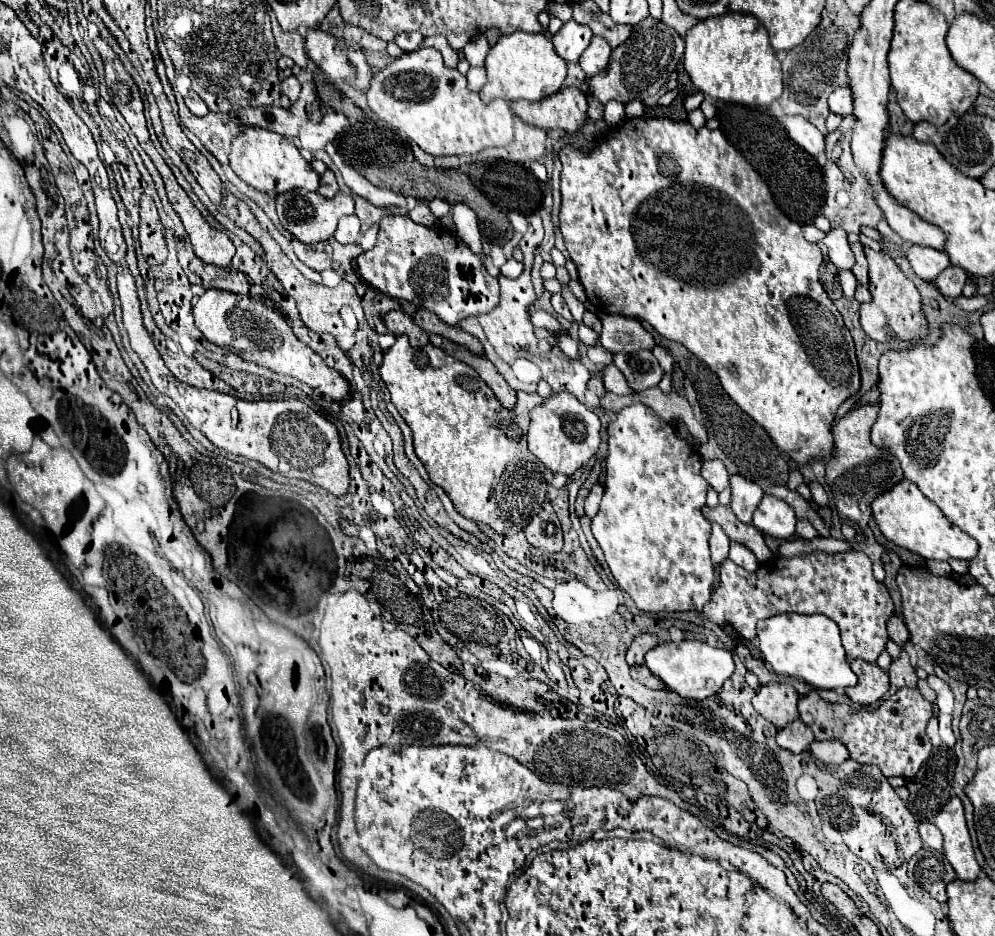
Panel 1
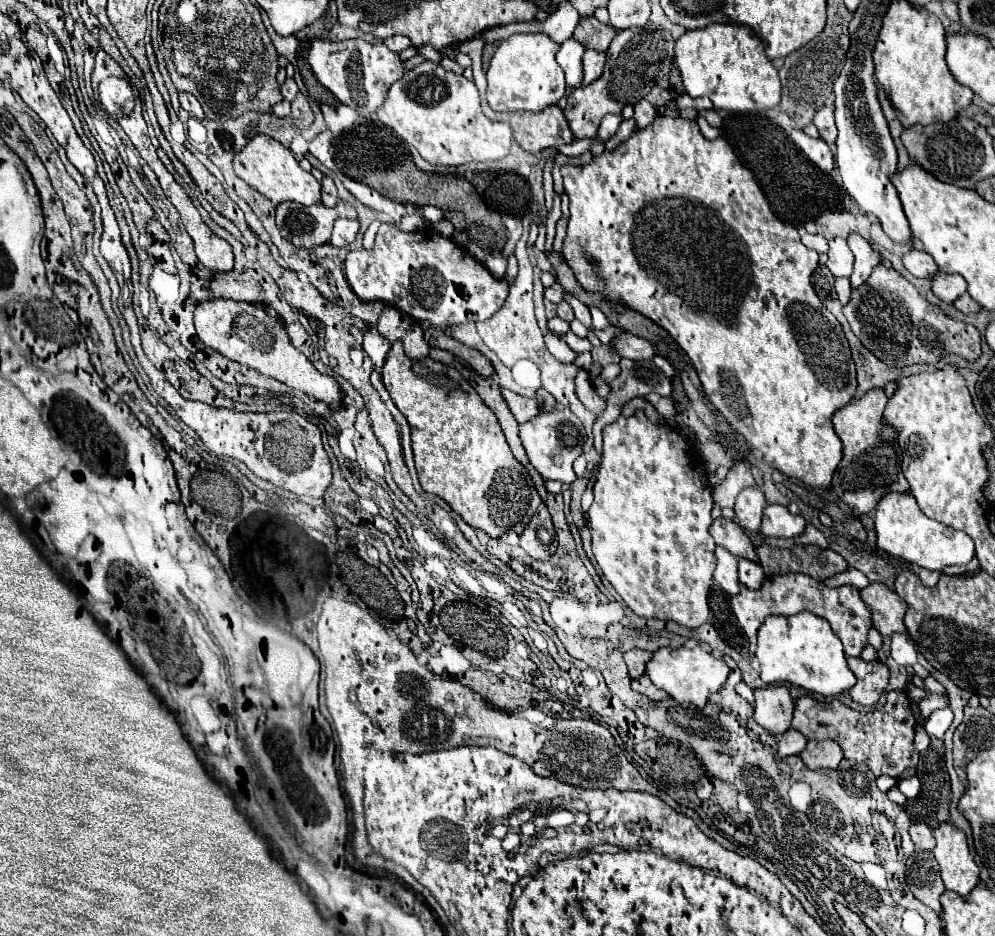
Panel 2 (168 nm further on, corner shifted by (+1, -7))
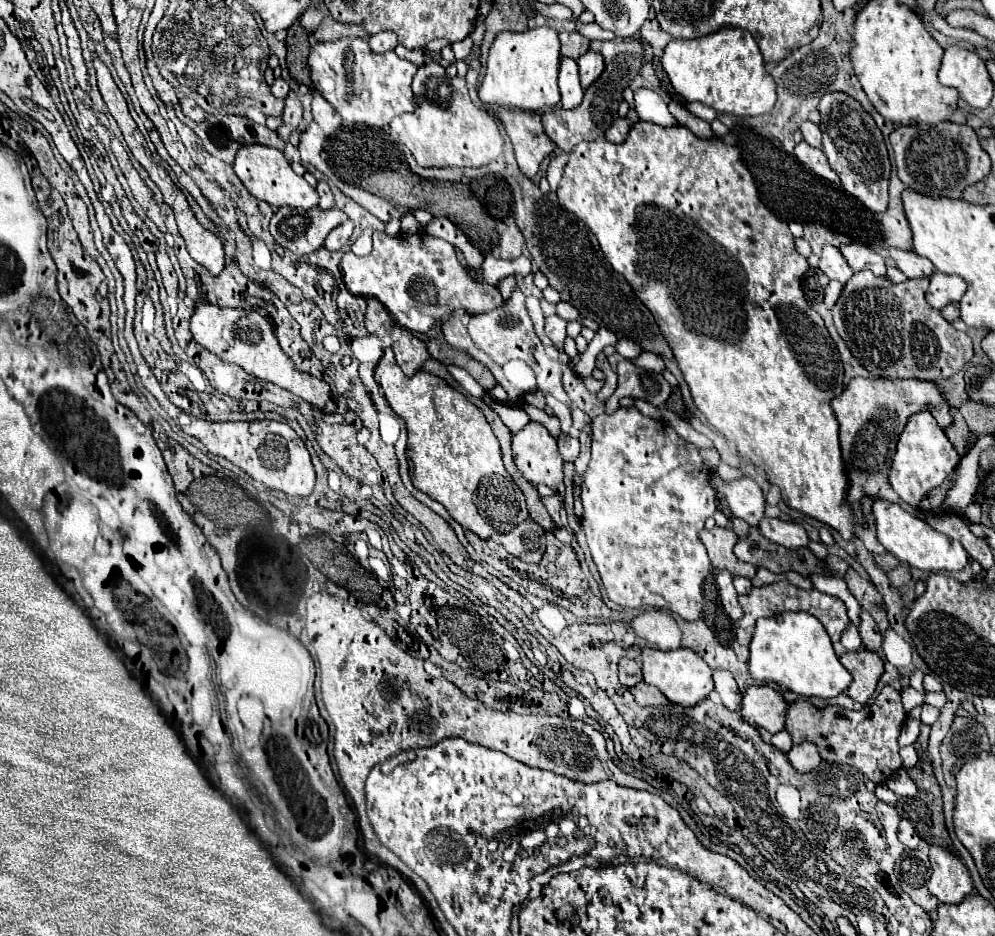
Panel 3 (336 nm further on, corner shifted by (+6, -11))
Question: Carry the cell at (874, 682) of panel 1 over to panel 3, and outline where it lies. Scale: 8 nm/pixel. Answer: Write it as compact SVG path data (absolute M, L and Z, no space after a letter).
M866 649L848 651L840 657L840 661L854 677L854 681L848 687L848 695L856 703L864 705L872 697L882 673L884 673L884 661L876 653L866 651Z

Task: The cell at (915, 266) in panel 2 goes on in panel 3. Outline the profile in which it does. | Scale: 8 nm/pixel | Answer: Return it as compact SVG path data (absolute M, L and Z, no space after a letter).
M890 249L892 259L896 261L898 269L908 277L908 279L916 279L916 277L930 277L934 273L934 265L916 255L914 251L900 251L900 249Z

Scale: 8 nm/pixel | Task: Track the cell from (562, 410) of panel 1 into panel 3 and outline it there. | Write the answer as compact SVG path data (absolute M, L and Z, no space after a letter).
M528 423L512 435L512 455L516 467L532 483L544 483L556 493L564 493L564 461L558 453L558 439L540 423Z

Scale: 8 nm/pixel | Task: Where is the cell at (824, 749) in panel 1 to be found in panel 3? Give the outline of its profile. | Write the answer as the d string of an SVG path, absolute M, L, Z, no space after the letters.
M808 741L794 745L792 751L786 753L786 757L796 767L796 771L800 771L800 773L810 773L812 769L816 769L822 763L818 747L814 743L808 743Z

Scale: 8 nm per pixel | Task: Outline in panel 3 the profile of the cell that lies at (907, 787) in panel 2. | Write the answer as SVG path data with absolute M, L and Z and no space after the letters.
M904 769L896 771L896 775L892 775L886 783L888 783L888 787L890 787L898 797L912 797L912 795L916 795L916 791L918 791L916 783L906 775Z

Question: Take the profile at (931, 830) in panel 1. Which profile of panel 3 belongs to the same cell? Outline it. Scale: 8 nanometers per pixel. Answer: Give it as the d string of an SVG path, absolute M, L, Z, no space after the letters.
M902 819L902 821L900 821L898 839L900 839L906 847L910 847L910 849L918 849L918 847L922 845L920 835L914 831L914 827L912 827L912 823L910 823L908 819Z

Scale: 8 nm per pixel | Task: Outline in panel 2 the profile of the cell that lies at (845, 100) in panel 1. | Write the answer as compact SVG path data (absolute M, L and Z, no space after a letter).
M833 107L817 109L817 113L813 117L813 125L817 127L817 131L825 143L829 143L829 145L835 143L837 127L835 127L835 119L833 119Z

